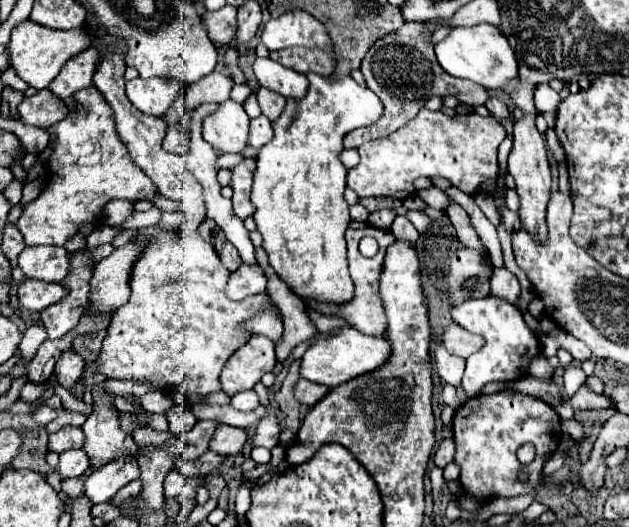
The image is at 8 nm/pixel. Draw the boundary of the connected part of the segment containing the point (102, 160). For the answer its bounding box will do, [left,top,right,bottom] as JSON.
[17,86,157,246]

